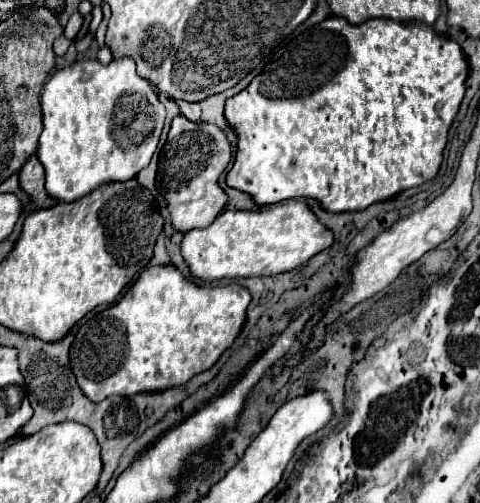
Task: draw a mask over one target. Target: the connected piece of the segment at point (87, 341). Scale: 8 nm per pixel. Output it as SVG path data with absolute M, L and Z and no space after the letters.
M151 266L141 272L135 284L125 292L119 304L97 312L87 318L79 328L71 350L71 368L79 388L91 402L103 402L113 394L139 394L139 392L161 392L173 386L187 384L195 374L209 370L225 348L233 344L243 322L245 310L251 302L247 288L239 284L201 288L185 280L175 266Z

